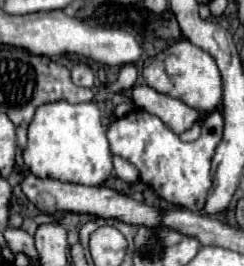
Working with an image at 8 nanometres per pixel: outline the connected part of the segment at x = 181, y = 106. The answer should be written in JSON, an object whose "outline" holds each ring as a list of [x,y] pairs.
{"outline":[[[145,84],[133,88],[133,102],[137,108],[159,116],[175,134],[189,130],[193,124],[197,124],[205,118],[199,110],[193,110],[185,102],[159,94]]]}

